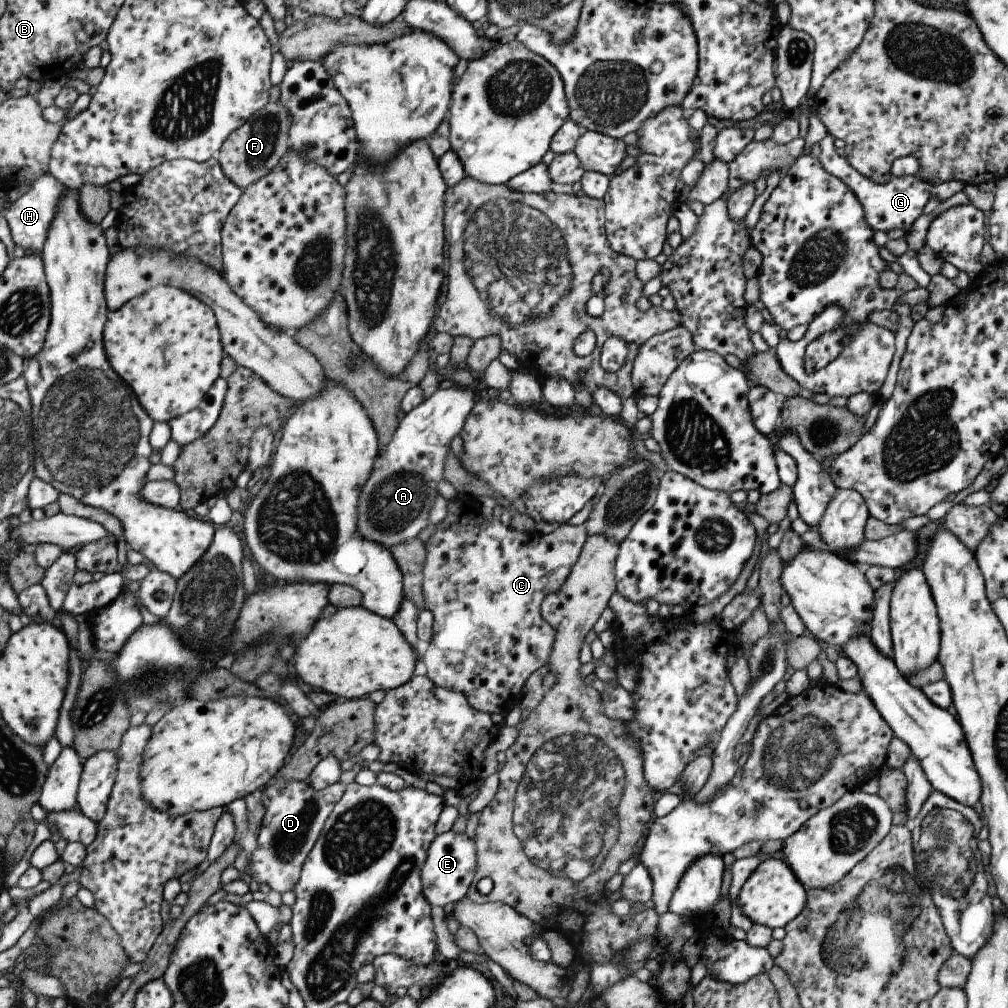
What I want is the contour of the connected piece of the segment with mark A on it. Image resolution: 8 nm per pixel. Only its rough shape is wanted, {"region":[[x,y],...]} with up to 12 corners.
{"region":[[439,389],[400,420],[358,494],[358,532],[428,526],[450,442],[477,403]]}

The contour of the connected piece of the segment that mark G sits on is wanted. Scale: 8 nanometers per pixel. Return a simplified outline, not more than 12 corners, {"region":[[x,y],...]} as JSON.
{"region":[[830,135],[819,142],[826,172],[854,192],[872,230],[906,234],[924,206],[964,189],[917,176],[884,184],[862,176]]}

